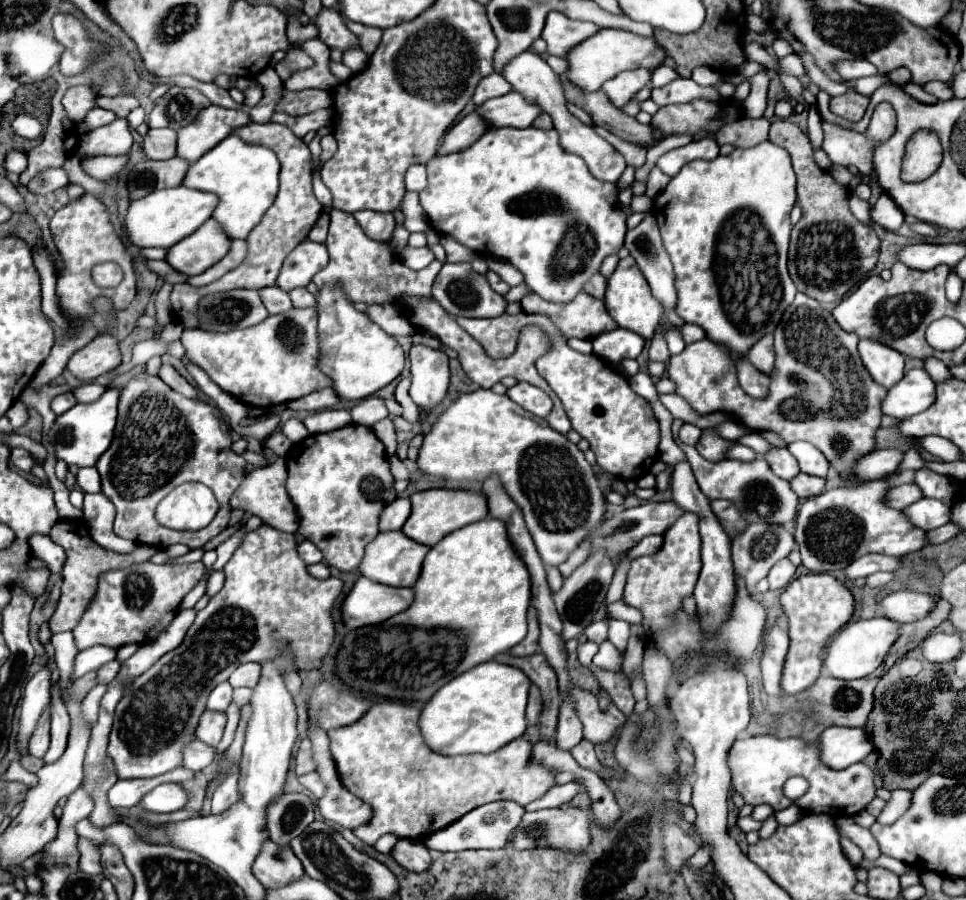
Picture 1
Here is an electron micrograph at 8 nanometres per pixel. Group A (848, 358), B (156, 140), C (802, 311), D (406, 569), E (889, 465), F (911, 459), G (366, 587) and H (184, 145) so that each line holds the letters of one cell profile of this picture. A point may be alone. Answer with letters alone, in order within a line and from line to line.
A C
B
D
E
F
G
H

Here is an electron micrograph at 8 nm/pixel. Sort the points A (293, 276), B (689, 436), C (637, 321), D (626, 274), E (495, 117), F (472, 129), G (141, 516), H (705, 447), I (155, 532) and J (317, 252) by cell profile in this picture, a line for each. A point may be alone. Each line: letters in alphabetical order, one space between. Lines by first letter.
A J
B
C D
E
F
G I
H

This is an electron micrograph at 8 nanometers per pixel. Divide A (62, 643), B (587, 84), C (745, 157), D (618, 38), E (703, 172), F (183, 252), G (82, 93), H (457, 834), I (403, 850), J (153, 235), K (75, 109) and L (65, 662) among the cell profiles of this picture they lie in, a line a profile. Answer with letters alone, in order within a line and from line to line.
A L
B D
C E
F
G K
H
I
J

